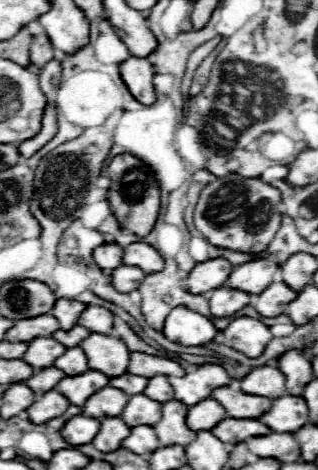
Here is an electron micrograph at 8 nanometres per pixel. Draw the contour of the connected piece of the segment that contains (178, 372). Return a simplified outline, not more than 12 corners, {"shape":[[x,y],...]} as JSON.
{"shape":[[131,353],[129,373],[185,375],[183,367],[167,357]]}

